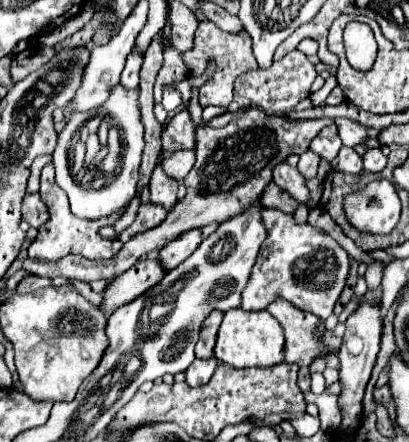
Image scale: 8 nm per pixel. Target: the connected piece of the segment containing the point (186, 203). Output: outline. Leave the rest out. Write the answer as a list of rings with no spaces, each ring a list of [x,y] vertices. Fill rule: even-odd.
[[[249,109],[241,115],[241,119],[229,123],[223,129],[213,129],[209,125],[197,127],[197,161],[189,175],[183,179],[187,187],[187,195],[173,205],[173,209],[167,213],[165,221],[145,233],[137,233],[131,237],[121,251],[109,259],[109,261],[91,261],[81,255],[69,255],[53,263],[45,261],[31,261],[27,259],[23,263],[23,269],[27,269],[33,275],[39,277],[67,277],[67,279],[79,279],[79,281],[97,281],[105,279],[111,281],[117,275],[125,273],[129,267],[133,267],[139,257],[147,255],[149,251],[163,249],[169,241],[177,239],[189,229],[199,229],[209,223],[223,223],[237,213],[245,211],[249,205],[261,199],[263,189],[271,183],[271,171],[277,163],[285,161],[289,153],[301,155],[309,149],[311,139],[325,127],[331,125],[333,119],[311,119],[311,121],[295,121],[289,117],[279,115],[267,115],[259,109]],[[237,195],[241,195],[237,199]],[[241,203],[241,209],[239,209]]]

